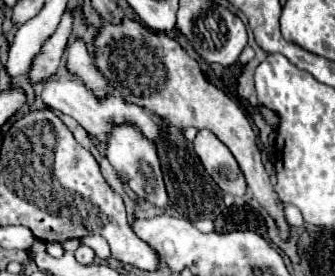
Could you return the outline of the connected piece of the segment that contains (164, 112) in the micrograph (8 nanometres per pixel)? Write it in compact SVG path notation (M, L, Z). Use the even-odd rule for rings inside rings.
M122 18L120 24L102 22L98 34L92 40L92 46L94 66L112 84L114 94L136 106L144 106L152 116L160 118L168 126L180 130L188 126L196 130L206 128L220 142L224 142L240 164L252 196L274 218L278 226L278 236L282 240L290 238L290 224L284 216L284 204L280 202L274 186L270 184L268 172L264 170L262 154L256 142L258 138L250 120L246 118L238 102L228 98L220 88L216 88L204 78L198 60L194 60L176 38L170 38L164 32L152 32L150 28L132 18Z

